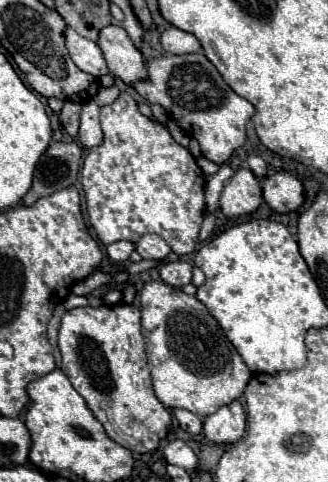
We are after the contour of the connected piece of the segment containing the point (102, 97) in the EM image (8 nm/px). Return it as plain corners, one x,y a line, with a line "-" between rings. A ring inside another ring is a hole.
116,86
109,88
101,87
93,100
97,103
97,105
99,105
99,107
103,107
113,103
119,95
120,90

